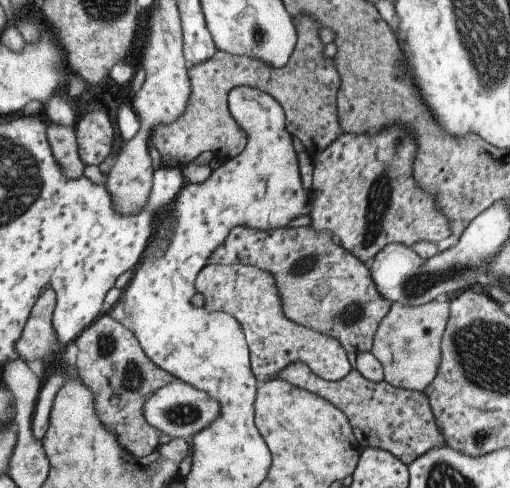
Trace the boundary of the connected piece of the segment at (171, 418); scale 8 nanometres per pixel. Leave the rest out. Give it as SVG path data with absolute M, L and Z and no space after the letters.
M175 378L175 381L163 389L157 389L157 393L143 405L143 417L151 427L159 429L169 437L184 439L195 436L211 425L221 415L221 405L209 393L195 389L193 385Z

